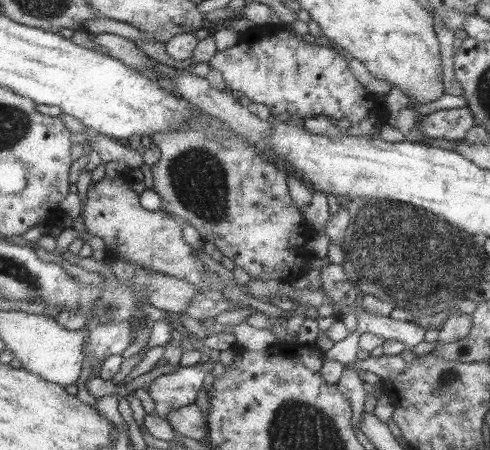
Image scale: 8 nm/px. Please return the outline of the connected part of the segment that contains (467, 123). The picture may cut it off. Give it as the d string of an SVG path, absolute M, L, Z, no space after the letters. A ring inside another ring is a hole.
M467 106L439 109L421 118L420 132L429 138L443 138L452 142L464 140L474 125L474 117Z

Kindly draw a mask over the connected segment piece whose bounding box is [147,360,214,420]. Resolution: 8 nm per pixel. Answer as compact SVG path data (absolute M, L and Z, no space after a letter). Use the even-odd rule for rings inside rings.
M211 360L204 364L197 363L195 366L179 366L175 372L155 378L147 389L147 393L155 405L155 415L167 420L166 414L169 411L194 403L197 392L202 388L203 378L207 376L213 366Z

